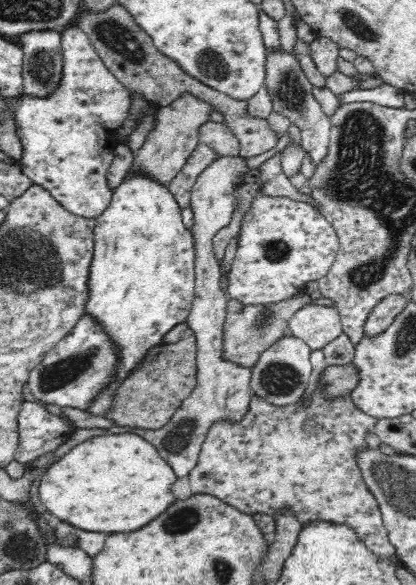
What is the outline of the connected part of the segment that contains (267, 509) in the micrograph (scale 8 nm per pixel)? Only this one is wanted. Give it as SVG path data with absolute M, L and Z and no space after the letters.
M318 387L311 406L306 409L301 406L301 400L288 407L275 408L254 393L251 401L250 411L241 423L230 425L221 421L207 433L197 467L188 475L192 495L213 495L249 515L255 512L273 515L277 510L291 508L303 525L311 520L347 523L370 551L385 558L397 558L383 515L354 458L357 450L367 446L363 440L365 431L374 431L377 420L357 410L351 396L328 401Z

